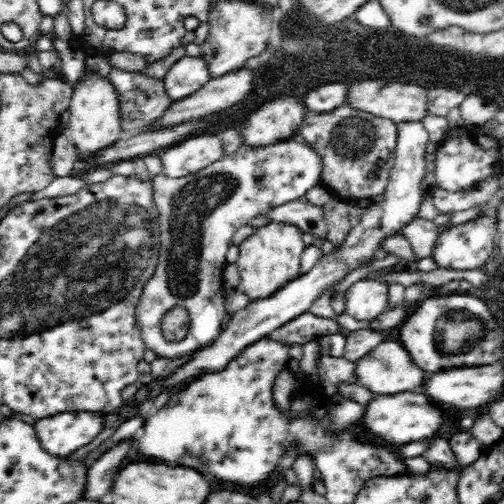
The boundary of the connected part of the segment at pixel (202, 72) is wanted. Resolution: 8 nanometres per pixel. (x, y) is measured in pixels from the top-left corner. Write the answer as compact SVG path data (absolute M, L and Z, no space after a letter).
M186 54L179 59L172 64L172 68L163 78L166 92L172 101L198 92L213 78L202 54L199 56Z

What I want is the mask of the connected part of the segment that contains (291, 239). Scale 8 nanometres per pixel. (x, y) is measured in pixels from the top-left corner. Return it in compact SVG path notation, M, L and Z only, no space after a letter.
M269 222L254 229L239 244L237 265L241 282L237 290L248 294L250 300L266 298L295 279L299 274L302 251L305 248L302 234L300 227L286 222Z

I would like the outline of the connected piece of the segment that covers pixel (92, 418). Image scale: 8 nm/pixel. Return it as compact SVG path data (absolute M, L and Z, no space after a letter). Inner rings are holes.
M62 412L37 419L32 425L44 452L56 458L65 458L80 446L94 440L104 429L105 416L91 412Z

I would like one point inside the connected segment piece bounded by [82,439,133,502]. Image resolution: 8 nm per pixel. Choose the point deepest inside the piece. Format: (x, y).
(99, 475)

